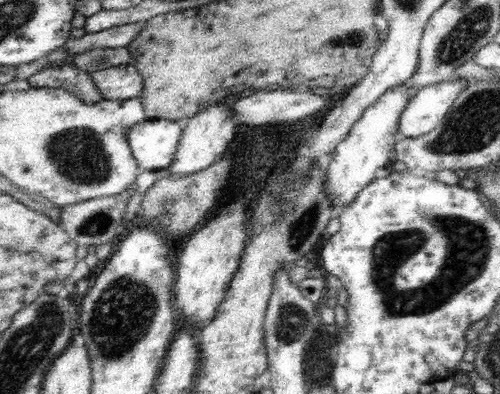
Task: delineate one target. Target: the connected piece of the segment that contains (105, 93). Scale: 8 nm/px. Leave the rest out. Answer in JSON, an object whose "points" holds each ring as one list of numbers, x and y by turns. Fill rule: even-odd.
{"points":[[116,65,91,75,104,100,130,100,138,97,144,88,143,76,134,65]]}

